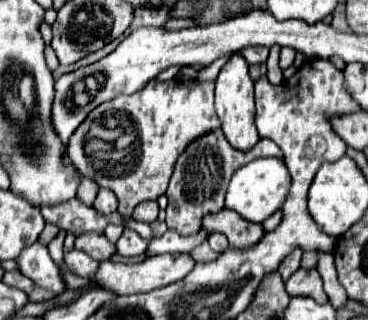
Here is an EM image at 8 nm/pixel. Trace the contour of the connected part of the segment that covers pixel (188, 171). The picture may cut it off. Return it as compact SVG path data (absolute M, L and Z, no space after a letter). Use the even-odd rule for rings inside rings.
M213 131L213 133L207 133L207 135L199 137L197 141L193 141L185 149L185 153L177 159L173 177L171 177L169 187L167 187L167 197L169 197L167 227L175 229L179 235L193 235L193 233L197 233L201 229L201 219L205 215L217 213L217 211L223 209L225 191L227 191L231 175L239 167L243 167L243 165L247 165L247 163L251 163L253 159L259 159L259 157L279 157L279 159L283 159L281 149L269 139L261 139L247 153L233 149L225 141L223 131Z

